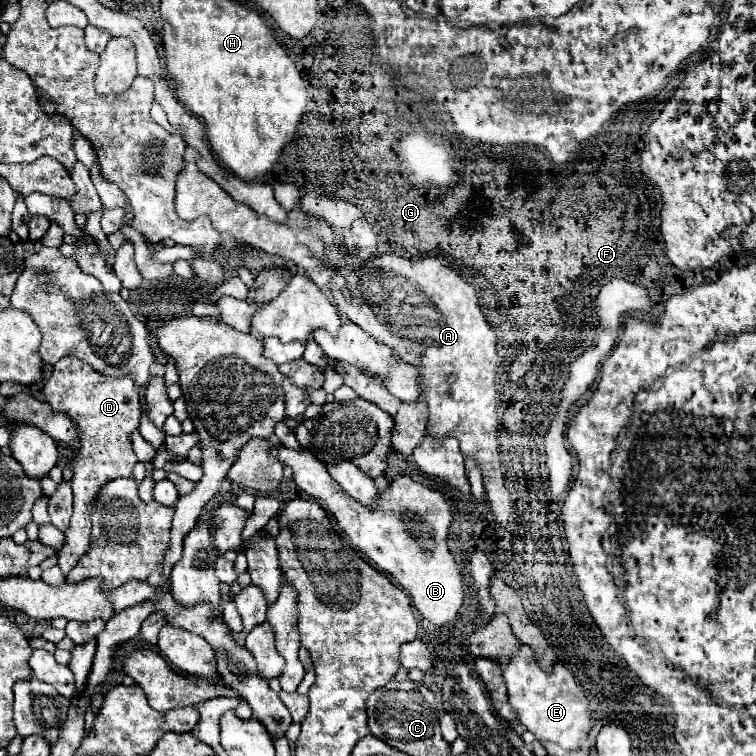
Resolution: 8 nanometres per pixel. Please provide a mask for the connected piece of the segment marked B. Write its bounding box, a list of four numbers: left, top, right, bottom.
[277,446,463,626]

